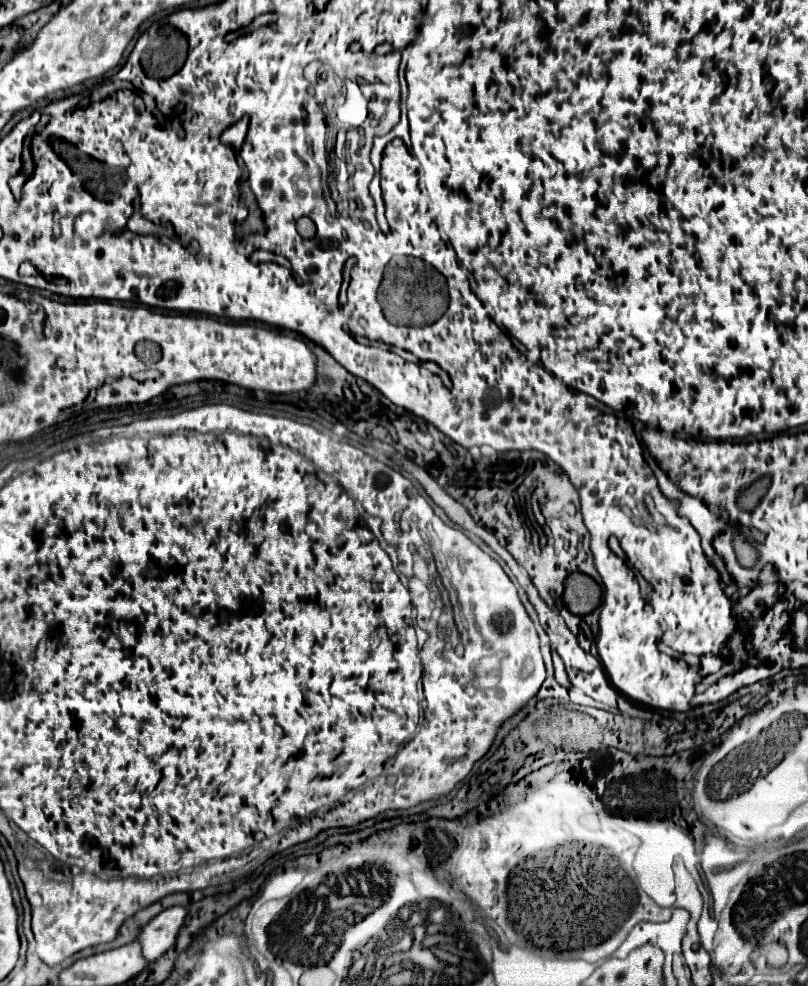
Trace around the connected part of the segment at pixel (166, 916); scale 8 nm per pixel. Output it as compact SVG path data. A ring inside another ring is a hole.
M171 906L163 912L159 912L153 920L149 920L139 936L137 944L141 946L141 954L145 960L155 962L163 952L169 950L169 946L175 942L177 932L183 924L187 910L183 906Z

